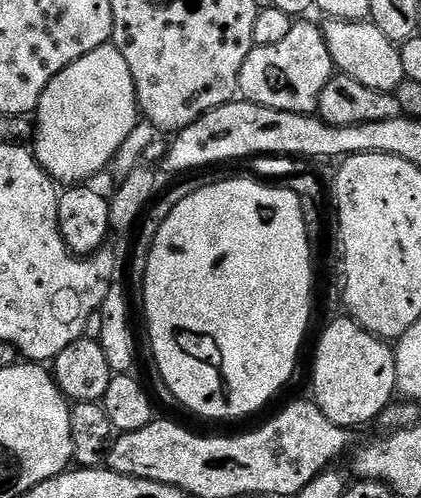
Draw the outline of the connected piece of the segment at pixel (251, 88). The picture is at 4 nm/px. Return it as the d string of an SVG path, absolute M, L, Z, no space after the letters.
M294 22L291 33L287 33L287 38L277 42L275 45L263 45L254 47L253 51L243 61L243 69L239 73L239 95L242 100L250 103L258 103L267 109L279 109L287 113L299 113L300 115L313 115L319 105L319 97L323 89L327 89L329 80L335 74L335 66L331 53L328 51L328 43L320 26L313 23Z

